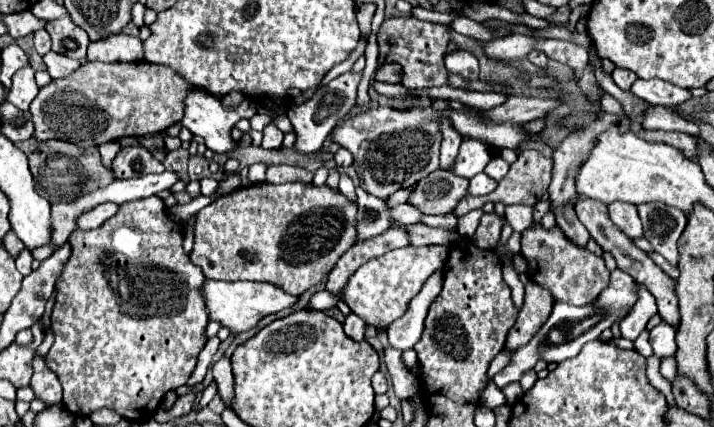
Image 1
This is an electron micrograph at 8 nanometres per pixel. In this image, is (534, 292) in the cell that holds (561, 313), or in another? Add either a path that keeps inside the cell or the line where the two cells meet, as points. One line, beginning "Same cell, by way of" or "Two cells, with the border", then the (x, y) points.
Two cells, with the border (511, 357), (520, 348), (526, 347), (530, 340), (534, 339), (534, 336), (538, 335), (540, 328), (546, 323), (547, 317), (550, 317), (555, 301)

